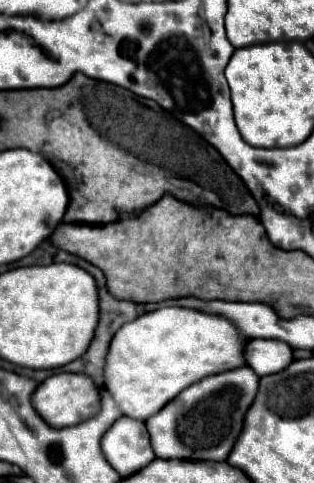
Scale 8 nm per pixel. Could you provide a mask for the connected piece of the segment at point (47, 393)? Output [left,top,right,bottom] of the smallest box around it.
[31,373,99,429]

